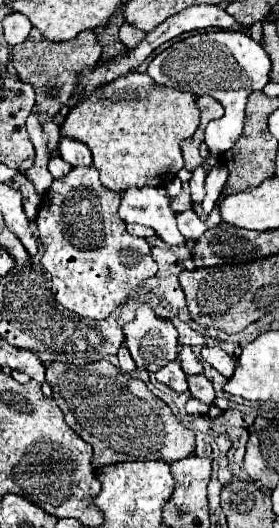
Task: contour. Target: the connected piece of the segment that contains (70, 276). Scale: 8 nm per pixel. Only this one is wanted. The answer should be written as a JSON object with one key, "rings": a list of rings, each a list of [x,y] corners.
{"rings":[[[89,166],[89,168],[73,168],[67,176],[55,180],[49,188],[49,194],[43,196],[41,212],[37,214],[39,242],[45,248],[41,264],[51,274],[53,296],[67,310],[93,320],[111,316],[111,312],[135,290],[135,286],[155,276],[157,272],[157,264],[151,258],[147,240],[135,238],[125,230],[125,222],[117,216],[117,204],[119,194],[107,190],[99,182],[99,172],[93,166]]]}

